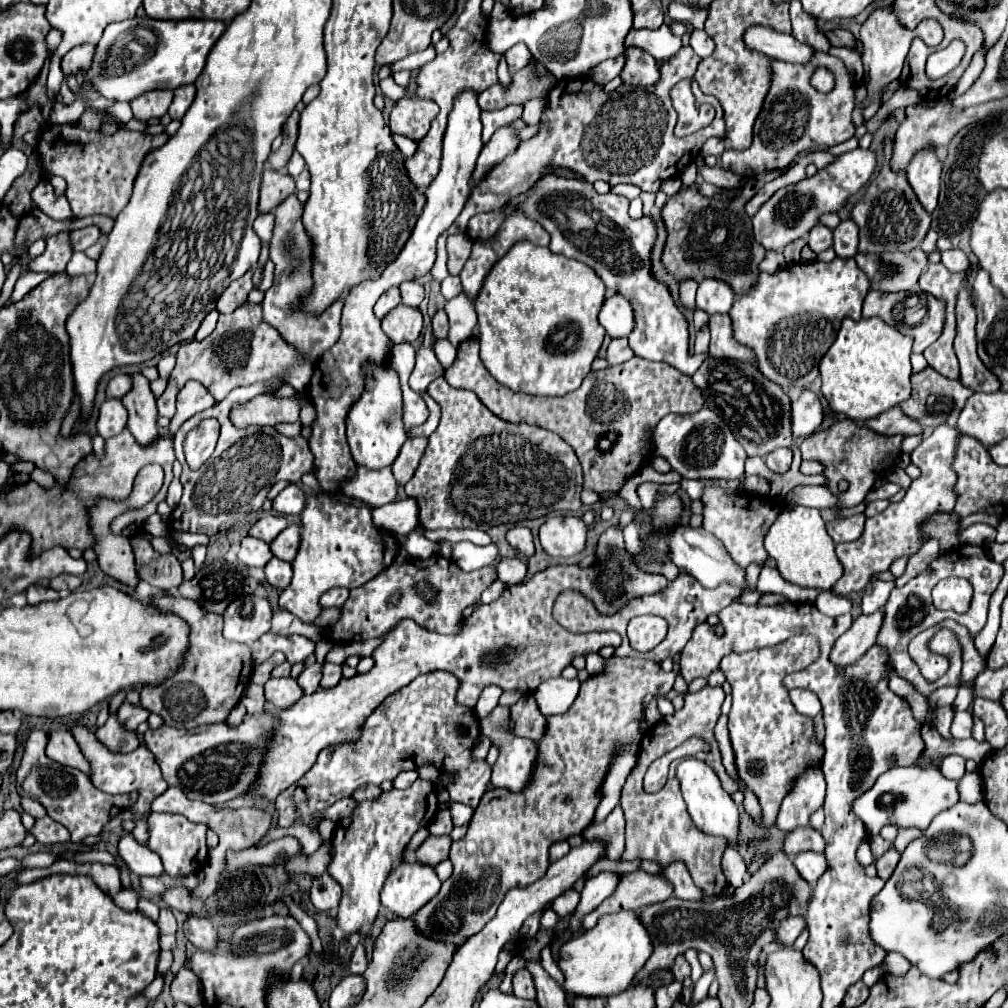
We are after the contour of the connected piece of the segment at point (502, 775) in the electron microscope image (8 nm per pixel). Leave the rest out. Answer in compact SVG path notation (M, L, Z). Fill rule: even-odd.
M496 706L488 718L480 720L480 728L482 728L482 736L488 736L492 740L492 744L496 744L500 748L500 756L498 756L496 764L492 766L492 786L514 790L514 792L524 790L524 786L528 786L528 782L532 782L532 772L536 768L536 758L538 758L538 746L528 738L514 736L506 728L506 708L502 708L502 706Z

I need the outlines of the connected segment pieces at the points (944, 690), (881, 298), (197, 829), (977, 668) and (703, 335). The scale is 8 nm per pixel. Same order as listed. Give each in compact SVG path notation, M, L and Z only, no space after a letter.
M945 686L934 691L929 697L928 702L930 708L935 709L937 707L947 706L947 704L953 703L953 696L957 693L958 687Z
M870 290L866 300L864 300L864 310L862 310L862 318L872 318L878 316L884 322L888 322L888 326L900 330L902 334L908 334L914 338L914 352L924 352L932 342L938 340L940 332L942 332L942 324L944 324L944 304L936 298L932 298L926 292L898 292L898 294L884 294L884 292L876 292Z
M150 814L148 816L148 846L158 852L168 874L190 874L204 868L206 852L206 824L196 824L180 814Z
M951 619L944 620L944 626L950 630L954 630L958 644L962 646L962 654L964 654L964 668L962 668L962 680L974 680L984 668L986 668L986 660L980 656L980 652L974 648L972 638L968 636L968 630L958 626Z
M709 325L703 326L697 333L694 343L694 353L702 354L707 353L710 342Z

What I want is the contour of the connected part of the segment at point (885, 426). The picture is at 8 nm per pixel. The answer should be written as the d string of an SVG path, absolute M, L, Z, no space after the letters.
M900 406L876 416L876 418L870 418L868 422L864 422L866 428L874 430L874 432L880 432L884 436L894 436L894 434L902 434L902 436L918 436L922 434L922 426L920 422L912 420L912 418L906 418L906 414L900 410Z

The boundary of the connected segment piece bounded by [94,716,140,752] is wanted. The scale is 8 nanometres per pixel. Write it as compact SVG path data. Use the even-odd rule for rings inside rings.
M110 716L104 726L94 730L98 742L108 746L112 752L132 752L140 746L136 732L124 732L116 720L116 716Z

